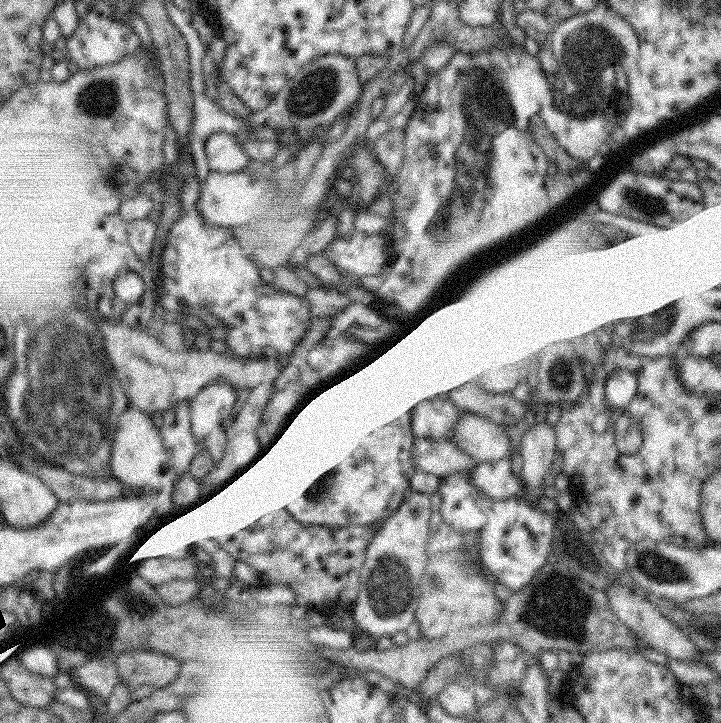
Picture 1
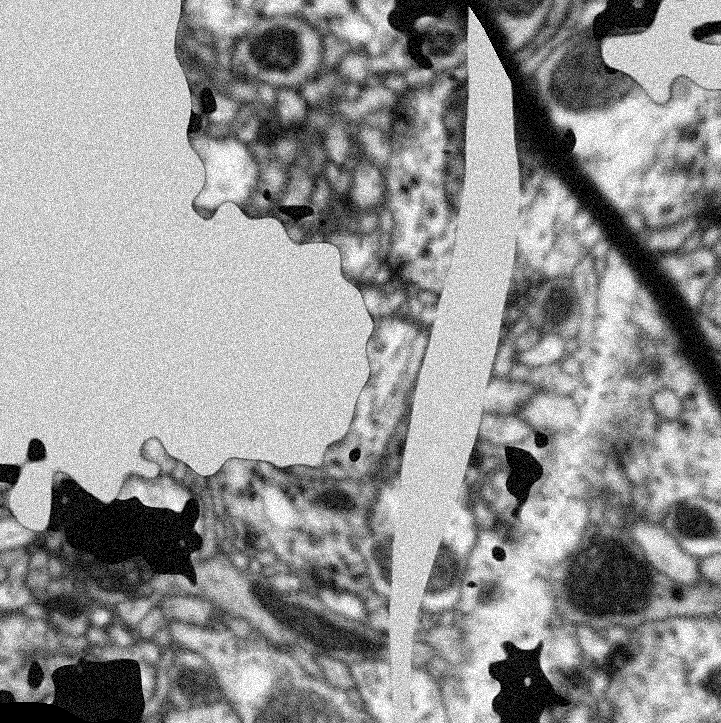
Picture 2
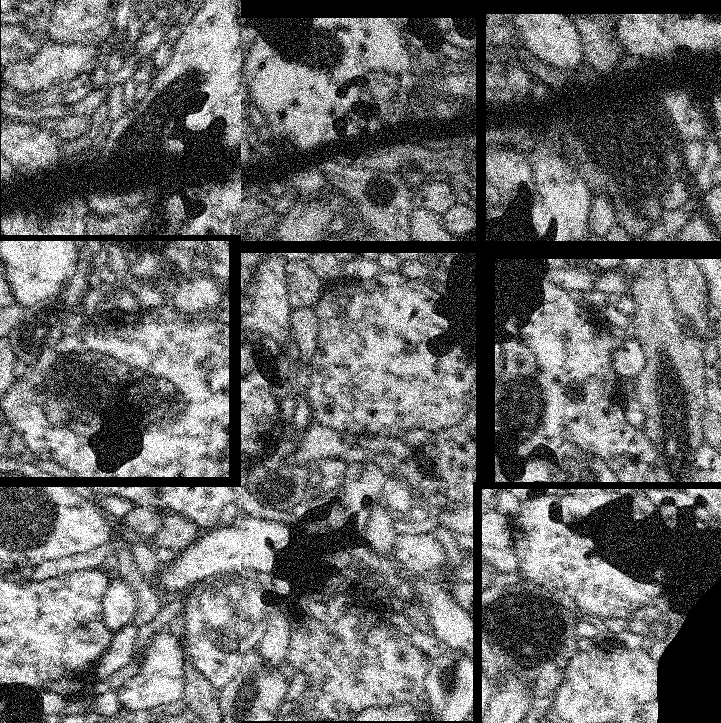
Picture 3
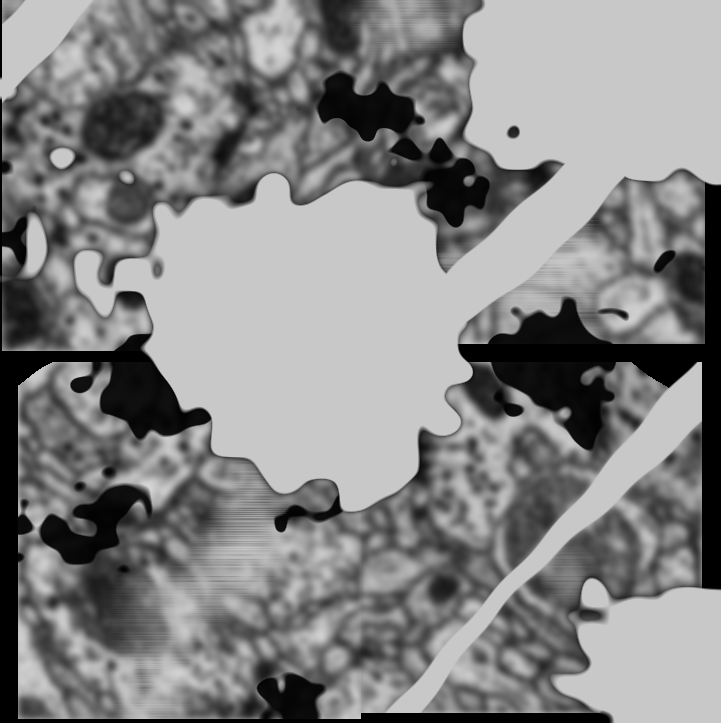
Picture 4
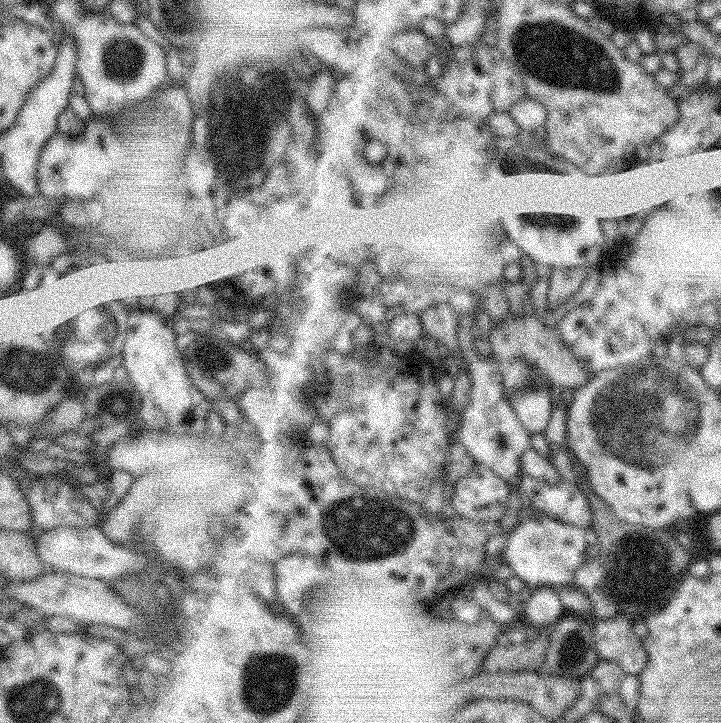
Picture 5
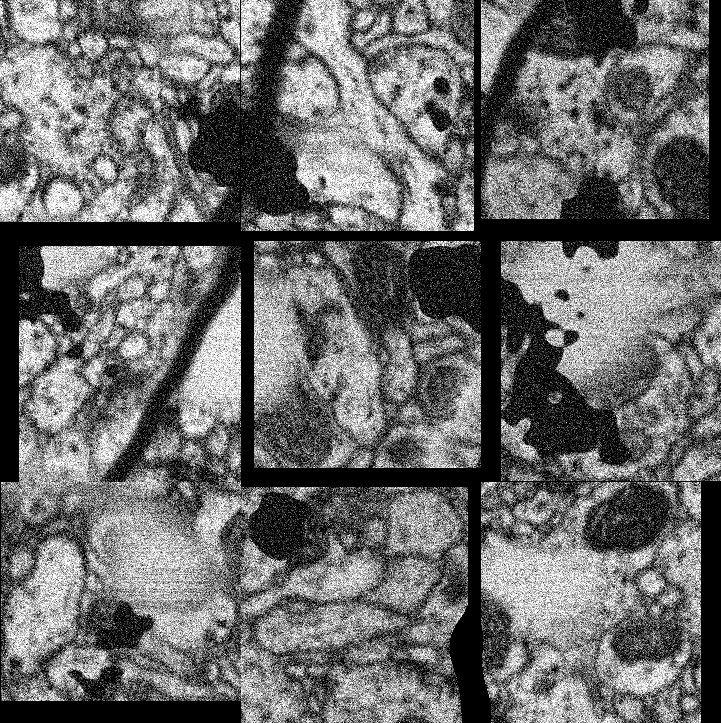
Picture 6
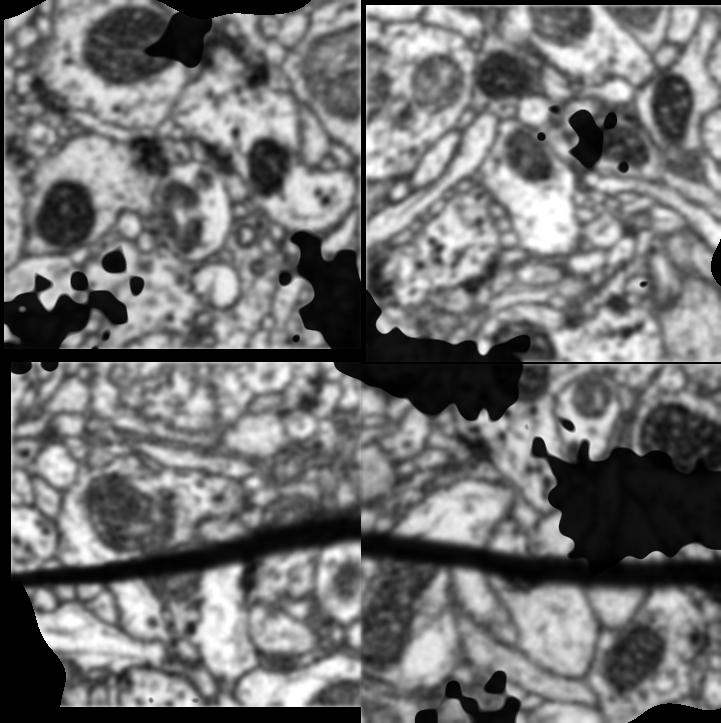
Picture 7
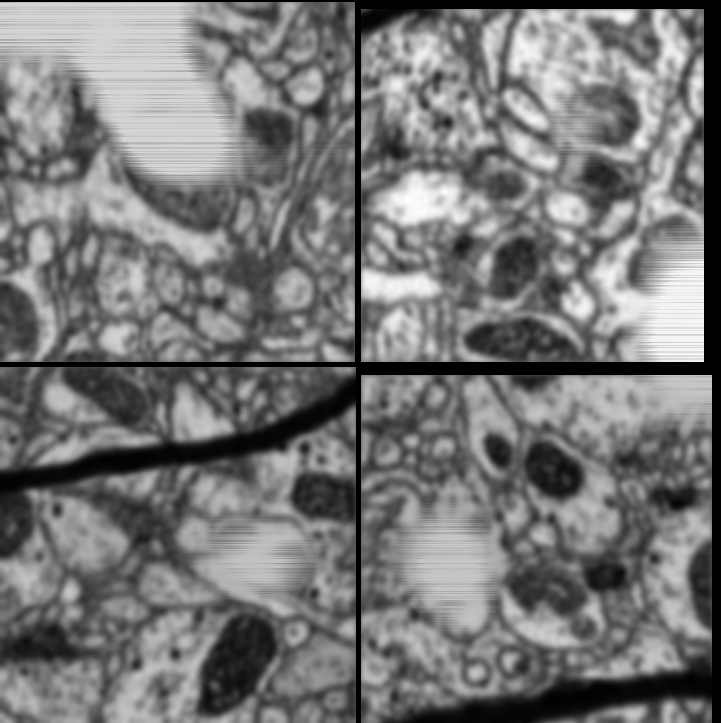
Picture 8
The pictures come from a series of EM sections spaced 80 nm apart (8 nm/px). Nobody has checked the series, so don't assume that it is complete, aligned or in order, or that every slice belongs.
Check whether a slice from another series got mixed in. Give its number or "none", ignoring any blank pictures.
none

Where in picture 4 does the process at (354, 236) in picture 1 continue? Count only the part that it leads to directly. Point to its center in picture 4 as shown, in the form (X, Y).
(303, 646)

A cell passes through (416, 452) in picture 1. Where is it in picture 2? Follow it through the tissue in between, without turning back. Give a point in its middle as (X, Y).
(506, 430)

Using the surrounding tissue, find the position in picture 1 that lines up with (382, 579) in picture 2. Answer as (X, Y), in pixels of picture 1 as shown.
(372, 607)

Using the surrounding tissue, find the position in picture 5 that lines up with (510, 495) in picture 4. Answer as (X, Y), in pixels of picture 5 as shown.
(637, 354)

